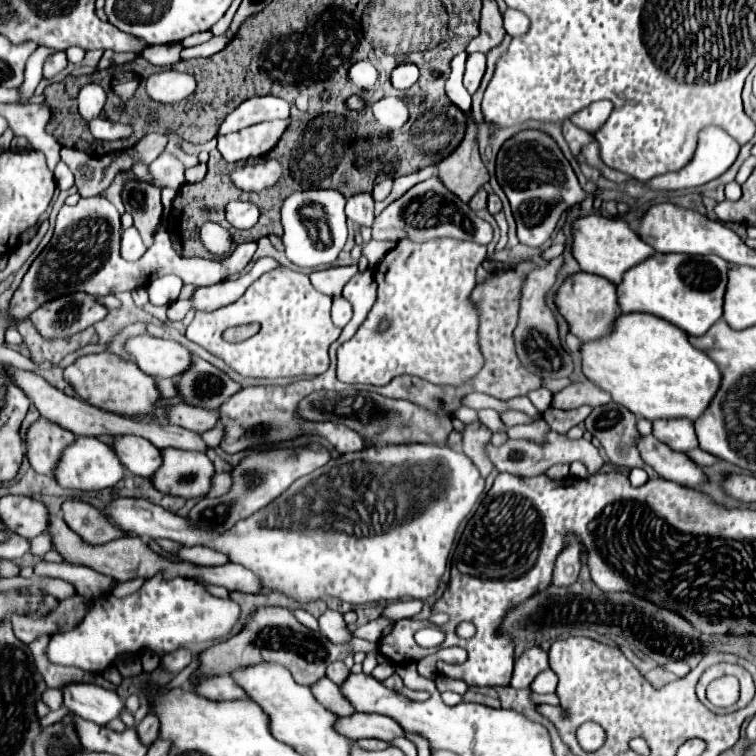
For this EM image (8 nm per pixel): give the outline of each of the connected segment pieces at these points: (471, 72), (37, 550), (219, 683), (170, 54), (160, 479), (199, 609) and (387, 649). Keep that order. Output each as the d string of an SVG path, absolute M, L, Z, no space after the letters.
M471 53L469 59L467 59L467 69L465 69L465 89L473 95L477 89L479 89L479 83L485 75L485 69L487 69L487 61L485 61L485 55L483 53Z
M41 533L39 537L31 539L31 549L29 549L29 551L31 551L33 555L37 555L37 557L43 557L43 555L51 549L49 543L51 543L51 539L49 539L45 533Z
M207 677L199 689L195 689L201 697L213 699L213 701L223 701L223 699L243 699L247 697L243 689L231 679L231 677Z
M173 43L173 45L153 45L153 47L147 47L141 53L141 57L145 57L147 61L151 61L157 67L165 67L165 65L173 65L173 63L179 63L181 61L181 55L179 55L181 49L183 49L181 43Z
M167 447L161 449L161 457L163 465L159 473L153 479L149 477L155 489L183 499L205 497L209 493L215 467L205 453Z
M149 579L135 595L117 599L105 595L97 599L85 619L71 631L51 635L47 657L57 665L71 665L85 671L101 673L113 665L119 655L137 655L141 649L151 649L157 655L167 655L179 647L207 643L231 633L239 619L239 605L231 599L209 595L201 583L193 579L163 581Z
M399 619L399 621L395 621L391 633L381 637L379 653L385 655L395 665L409 663L409 661L419 661L419 659L435 653L437 649L433 649L433 647L431 649L423 649L413 639L413 635L419 629L429 627L429 625L431 625L429 621L421 621L421 619Z

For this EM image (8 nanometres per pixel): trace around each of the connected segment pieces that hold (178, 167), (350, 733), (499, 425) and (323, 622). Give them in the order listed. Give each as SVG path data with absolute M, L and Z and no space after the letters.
M169 153L159 155L149 165L149 169L151 169L151 185L157 189L165 189L165 187L179 189L185 183L181 161Z
M355 711L351 717L339 717L339 721L335 721L335 729L339 729L339 733L343 733L345 737L351 737L353 741L373 737L389 743L391 739L405 735L401 725L395 723L391 717L359 711Z
M481 409L481 411L477 411L477 415L479 415L481 423L487 425L491 431L507 431L507 427L503 425L503 421L497 417L499 415L497 411L493 411L493 409Z
M327 609L319 617L319 629L333 643L345 643L351 637L351 633L343 621L343 615L339 611L333 611L333 609Z

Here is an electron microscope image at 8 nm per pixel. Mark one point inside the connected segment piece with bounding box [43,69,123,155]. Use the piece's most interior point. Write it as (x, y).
(70, 129)

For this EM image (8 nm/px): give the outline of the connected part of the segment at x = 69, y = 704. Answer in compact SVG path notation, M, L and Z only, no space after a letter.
M69 683L61 691L63 705L71 713L97 725L107 725L111 719L117 719L121 709L125 707L115 691L103 689L93 683Z

